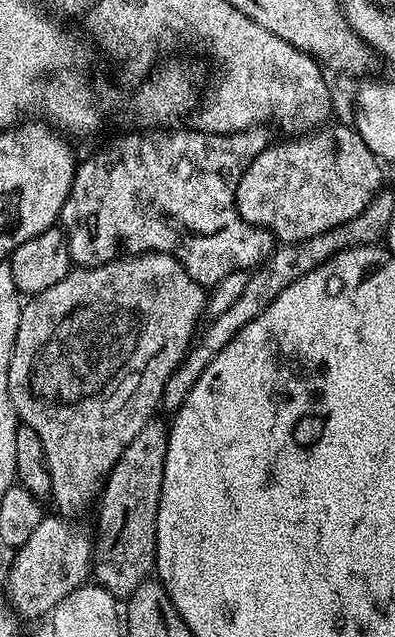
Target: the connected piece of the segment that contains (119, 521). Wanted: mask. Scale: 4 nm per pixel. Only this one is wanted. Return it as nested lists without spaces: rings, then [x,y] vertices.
[[[153,419],[141,427],[140,433],[121,451],[121,459],[111,468],[111,474],[101,490],[98,502],[99,526],[93,529],[93,581],[116,599],[126,599],[137,591],[140,583],[148,580],[155,568],[155,532],[157,531],[157,511],[161,503],[161,483],[165,475],[165,455],[167,454],[168,422]]]

